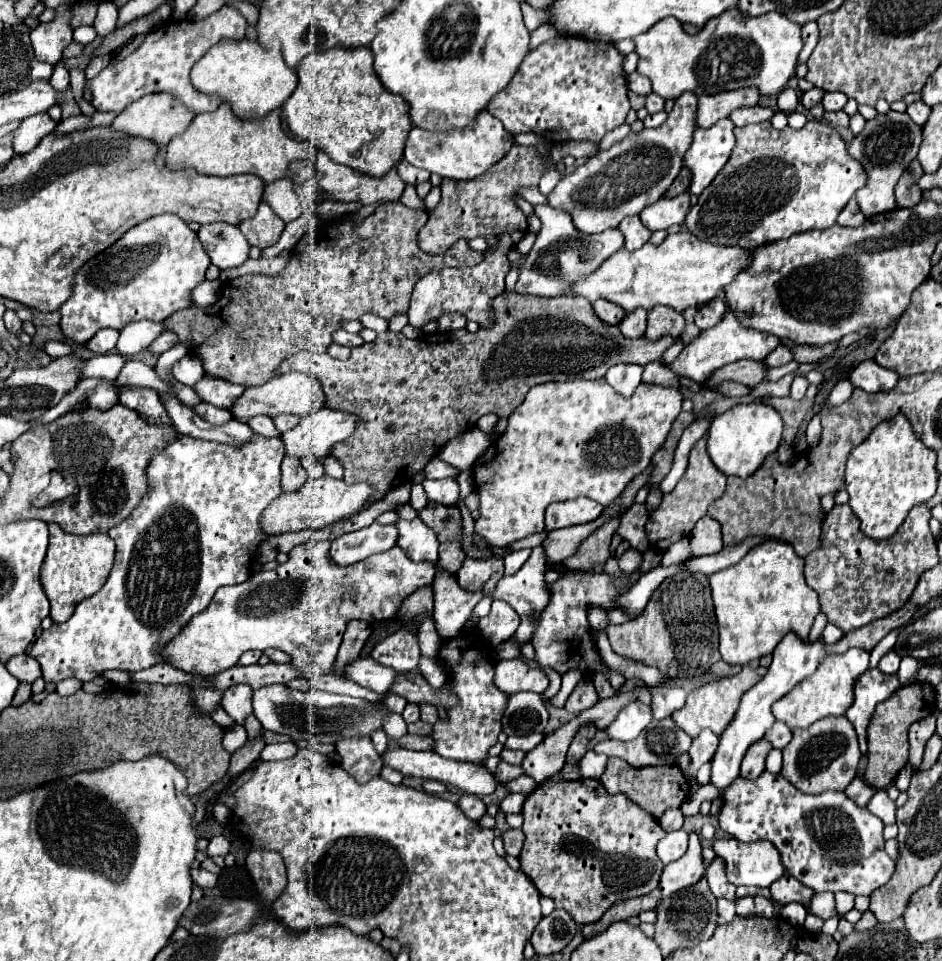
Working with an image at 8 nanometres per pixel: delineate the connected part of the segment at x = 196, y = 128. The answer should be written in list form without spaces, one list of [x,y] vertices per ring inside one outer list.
[[[224,103],[212,113],[196,115],[188,129],[166,145],[168,169],[194,169],[200,175],[230,177],[240,173],[252,173],[268,183],[280,177],[292,177],[290,163],[294,161],[314,163],[316,149],[308,141],[296,141],[284,135],[280,127],[280,109],[268,113],[264,119],[258,121],[242,121]]]

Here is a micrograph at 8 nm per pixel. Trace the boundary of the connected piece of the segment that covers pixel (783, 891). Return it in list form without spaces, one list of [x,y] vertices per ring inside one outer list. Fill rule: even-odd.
[[[782,875],[778,881],[774,881],[770,885],[770,893],[772,893],[772,897],[776,901],[780,901],[784,905],[786,903],[792,903],[792,901],[802,903],[802,905],[808,905],[808,899],[812,899],[812,895],[814,895],[812,889],[804,887],[800,881],[796,881],[790,875]]]

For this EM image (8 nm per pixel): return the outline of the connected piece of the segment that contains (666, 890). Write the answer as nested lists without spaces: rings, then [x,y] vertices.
[[[696,833],[690,835],[688,851],[678,859],[664,867],[660,885],[658,885],[658,903],[672,897],[674,893],[690,887],[692,883],[698,883],[704,875],[702,869],[702,847]]]

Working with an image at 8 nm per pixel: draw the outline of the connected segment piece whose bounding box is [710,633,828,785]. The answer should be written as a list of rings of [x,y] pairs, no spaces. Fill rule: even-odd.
[[[788,633],[774,651],[774,661],[768,667],[768,673],[750,689],[744,693],[740,707],[736,711],[734,721],[728,725],[728,729],[720,735],[720,745],[712,757],[712,777],[710,783],[712,785],[730,785],[732,779],[738,777],[740,773],[740,761],[746,753],[746,749],[764,737],[764,733],[772,727],[772,723],[776,721],[770,707],[776,699],[780,699],[782,695],[786,695],[798,681],[802,681],[804,677],[812,675],[816,671],[816,667],[824,661],[826,657],[826,645],[822,643],[822,639],[816,639],[816,643],[808,643],[806,639],[800,639],[796,633]]]

